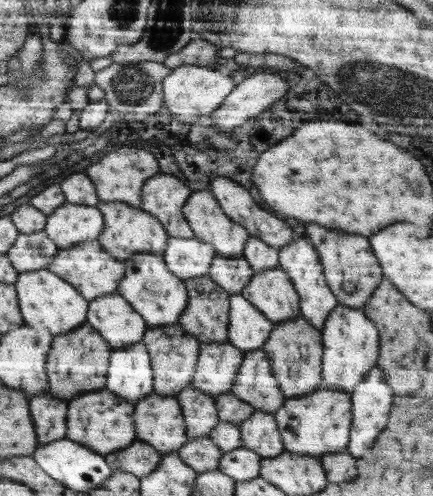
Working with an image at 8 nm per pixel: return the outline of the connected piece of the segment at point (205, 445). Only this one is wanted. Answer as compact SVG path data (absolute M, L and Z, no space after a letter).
M208 436L187 440L178 452L184 464L194 468L198 474L217 470L223 456L222 450Z

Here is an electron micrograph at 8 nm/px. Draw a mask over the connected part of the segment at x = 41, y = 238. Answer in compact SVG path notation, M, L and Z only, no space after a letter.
M42 231L18 233L17 239L5 252L12 267L18 272L48 269L55 260L58 245Z

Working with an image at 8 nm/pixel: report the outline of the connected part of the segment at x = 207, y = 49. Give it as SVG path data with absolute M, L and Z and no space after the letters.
M196 39L190 41L182 50L168 55L163 65L175 69L182 65L200 65L210 67L215 62L219 62L220 57L214 43L207 40Z

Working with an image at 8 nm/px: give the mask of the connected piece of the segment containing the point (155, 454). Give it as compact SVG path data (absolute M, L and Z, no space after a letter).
M136 438L130 447L104 456L112 473L130 472L141 480L150 472L155 472L162 462L162 455L152 444L146 444Z

